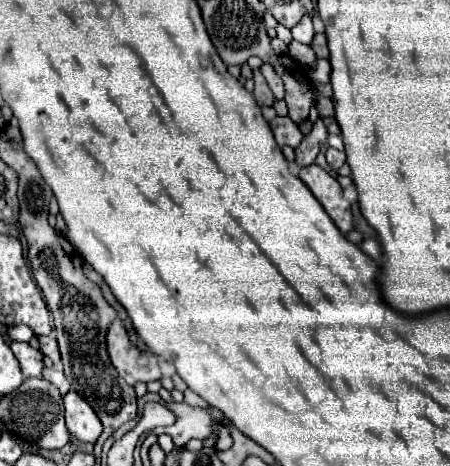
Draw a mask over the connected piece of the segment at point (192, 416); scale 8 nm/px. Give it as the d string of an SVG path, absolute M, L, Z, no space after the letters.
M165 402L165 406L175 412L177 422L173 426L161 428L161 432L171 434L175 446L185 446L191 438L207 440L213 434L213 426L223 420L217 408L193 408L185 402Z

